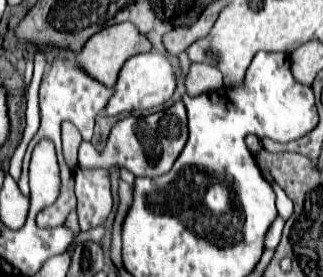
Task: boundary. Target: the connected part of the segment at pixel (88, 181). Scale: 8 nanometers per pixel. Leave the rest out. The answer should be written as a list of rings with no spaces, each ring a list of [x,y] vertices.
[[[76,168],[76,198],[82,230],[102,226],[112,212],[114,200],[110,190],[110,172],[106,168]]]

